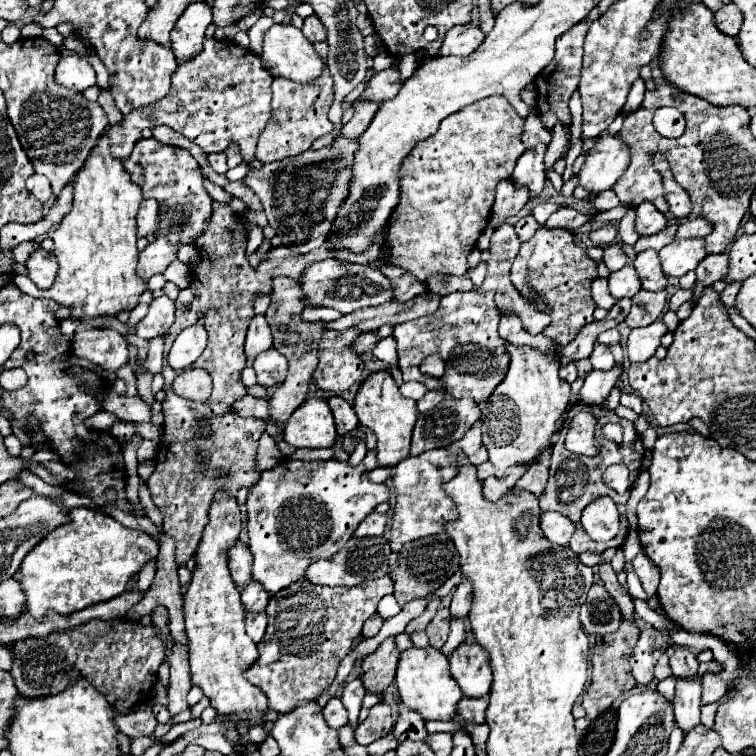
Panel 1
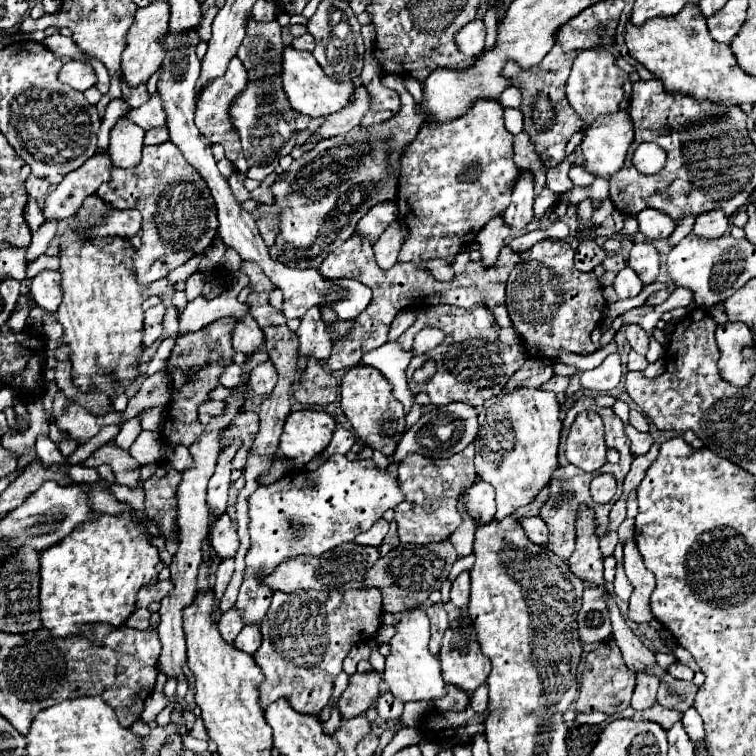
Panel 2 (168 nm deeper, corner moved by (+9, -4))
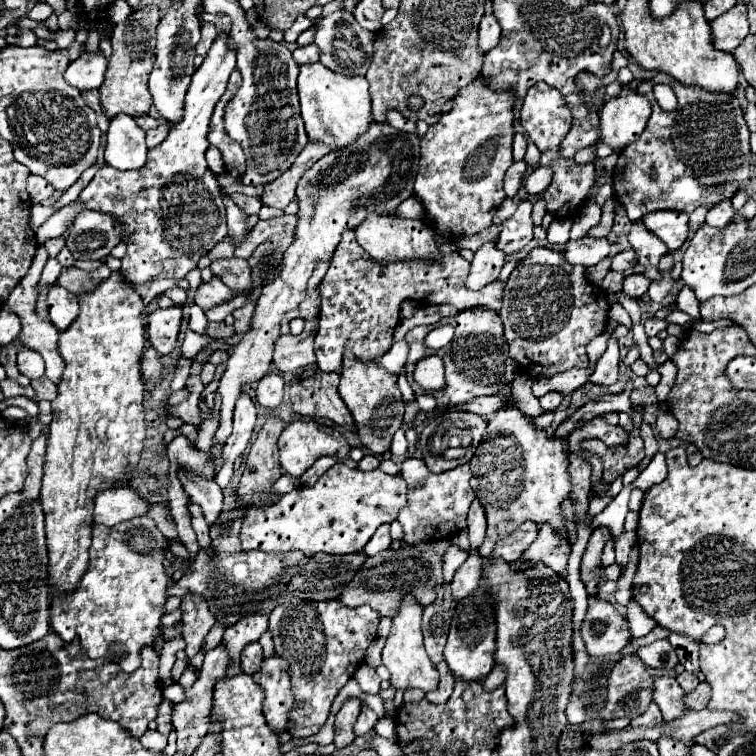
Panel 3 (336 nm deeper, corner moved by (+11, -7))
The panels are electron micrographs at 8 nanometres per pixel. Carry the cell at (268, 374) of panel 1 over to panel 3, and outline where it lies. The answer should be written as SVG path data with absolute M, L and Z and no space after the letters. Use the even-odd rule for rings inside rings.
M275 372L265 374L257 386L257 402L265 408L277 408L283 400L283 378Z

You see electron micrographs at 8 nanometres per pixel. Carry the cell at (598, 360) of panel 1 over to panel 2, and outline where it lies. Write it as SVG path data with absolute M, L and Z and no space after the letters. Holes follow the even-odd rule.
M545 239L535 243L531 249L521 251L521 261L511 271L507 281L507 309L511 315L511 321L515 325L515 331L523 337L525 349L533 357L545 357L553 359L559 349L567 349L571 353L589 355L595 351L595 345L591 343L591 331L597 327L597 323L603 319L603 311L607 301L601 295L601 285L597 283L595 273L581 273L573 265L575 251L565 241Z

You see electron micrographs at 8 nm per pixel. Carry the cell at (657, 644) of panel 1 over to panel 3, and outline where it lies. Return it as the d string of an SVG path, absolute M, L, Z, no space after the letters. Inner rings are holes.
M653 702L651 706L649 706L649 710L643 714L643 716L639 716L639 718L635 718L633 722L631 722L631 726L633 728L641 728L641 726L659 726L663 722L663 716L661 716L661 710L657 708L657 704Z

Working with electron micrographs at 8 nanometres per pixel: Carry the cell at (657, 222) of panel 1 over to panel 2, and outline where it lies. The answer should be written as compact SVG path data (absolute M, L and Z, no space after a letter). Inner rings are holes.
M643 209L641 213L637 213L637 221L639 221L639 233L649 241L667 239L677 225L673 219L653 209Z

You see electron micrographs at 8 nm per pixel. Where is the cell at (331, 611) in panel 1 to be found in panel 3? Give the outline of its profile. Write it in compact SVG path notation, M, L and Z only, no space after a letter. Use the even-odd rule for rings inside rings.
M291 598L285 606L277 606L269 616L269 632L273 634L275 654L289 660L295 706L291 710L289 732L295 738L307 738L321 730L337 692L363 664L365 650L377 638L381 616L371 606L347 608L337 600L305 602Z

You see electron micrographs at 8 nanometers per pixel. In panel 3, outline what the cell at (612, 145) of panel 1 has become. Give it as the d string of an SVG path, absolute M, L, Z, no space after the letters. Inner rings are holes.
M621 86L621 92L605 102L599 116L599 142L609 144L613 150L625 148L645 130L651 116L651 102L641 96L637 88Z

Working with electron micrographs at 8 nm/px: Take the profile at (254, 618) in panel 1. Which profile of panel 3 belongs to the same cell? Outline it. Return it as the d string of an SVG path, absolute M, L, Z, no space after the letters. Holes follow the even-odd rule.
M253 642L249 644L243 652L241 652L241 666L243 666L243 672L253 676L259 672L261 668L261 662L263 662L263 650L261 650L261 644L259 642Z

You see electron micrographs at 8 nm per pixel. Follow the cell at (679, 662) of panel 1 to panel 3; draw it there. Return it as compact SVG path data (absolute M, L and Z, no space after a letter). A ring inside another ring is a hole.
M683 672L683 674L679 674L679 676L677 676L677 682L679 682L679 686L683 688L683 692L685 692L685 694L693 692L693 690L699 686L699 680L697 680L697 676L693 676L693 674L689 674L689 672Z

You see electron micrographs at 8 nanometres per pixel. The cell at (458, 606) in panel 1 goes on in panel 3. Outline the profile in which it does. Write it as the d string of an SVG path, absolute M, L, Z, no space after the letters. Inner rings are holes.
M469 552L469 558L453 576L453 582L451 582L453 598L461 600L465 598L465 594L471 594L479 586L481 574L483 574L483 558L477 552Z

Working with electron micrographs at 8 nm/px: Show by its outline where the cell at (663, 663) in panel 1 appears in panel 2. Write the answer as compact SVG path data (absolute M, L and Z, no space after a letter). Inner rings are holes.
M663 675L659 683L659 691L657 691L657 701L663 707L683 713L685 709L693 705L695 693L697 693L697 685L693 681L679 681L675 677Z

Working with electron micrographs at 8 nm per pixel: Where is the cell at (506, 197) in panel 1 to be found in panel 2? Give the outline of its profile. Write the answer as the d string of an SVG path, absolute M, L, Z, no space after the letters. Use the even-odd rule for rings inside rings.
M495 217L491 219L483 231L479 231L477 235L477 241L481 245L481 259L485 265L493 265L497 255L499 255L499 249L501 245L507 241L509 237L509 231L511 227L501 219L501 217Z

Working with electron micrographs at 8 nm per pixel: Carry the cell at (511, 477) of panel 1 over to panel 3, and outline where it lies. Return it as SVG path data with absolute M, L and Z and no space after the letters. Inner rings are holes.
M475 498L471 508L469 508L469 514L467 514L467 534L469 534L469 544L471 544L471 550L477 550L481 544L483 544L483 538L485 538L485 514L483 514L483 506L481 502Z

